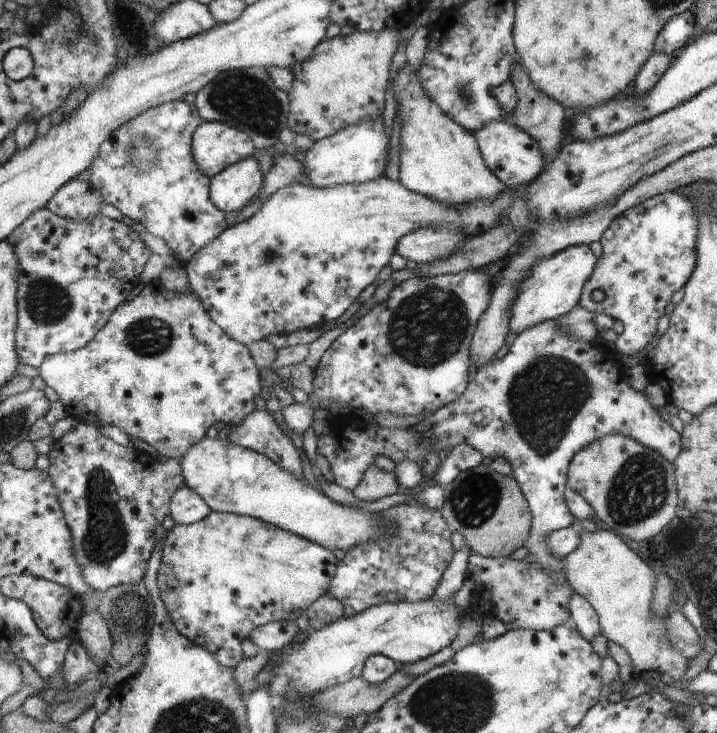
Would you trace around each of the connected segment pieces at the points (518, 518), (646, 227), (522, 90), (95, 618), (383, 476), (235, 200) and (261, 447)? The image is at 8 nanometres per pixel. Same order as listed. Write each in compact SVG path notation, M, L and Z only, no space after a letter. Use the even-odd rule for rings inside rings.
M478 464L474 468L460 472L444 489L444 504L440 512L451 525L452 532L458 532L468 545L471 553L483 557L506 558L520 547L526 546L526 538L531 536L533 518L530 505L514 478L504 478L502 474L490 470L489 465Z
M666 191L622 212L599 240L603 253L595 264L594 274L583 286L582 298L578 306L583 306L588 312L605 314L614 320L622 322L624 331L614 342L619 356L632 356L644 350L656 332L656 320L664 314L664 308L676 288L682 288L694 272L696 264L696 236L698 236L698 218L695 205L685 194ZM594 290L602 290L604 300L596 302L592 299Z
M520 63L512 68L511 82L515 85L515 90L518 93L519 104L504 118L511 125L518 126L520 130L524 130L528 136L532 136L532 140L540 146L540 150L544 154L544 160L546 160L547 164L550 164L552 158L556 156L558 148L560 148L562 129L568 122L567 117L564 115L564 107L558 104L556 100L552 100L550 96L546 96L544 92L536 90L526 69Z
M98 610L84 613L77 638L94 658L106 658L111 654L112 638Z
M372 466L363 475L363 480L352 491L352 496L362 502L376 502L380 498L400 492L398 481L393 472L385 472Z
M248 156L246 160L231 164L226 170L211 177L211 200L226 214L239 212L250 203L250 200L258 194L264 183L264 173L260 170L260 164L254 156Z
M269 411L251 412L242 424L229 430L229 440L242 448L262 453L275 461L280 468L294 474L298 480L306 479L300 452L294 448L292 440L276 426Z

